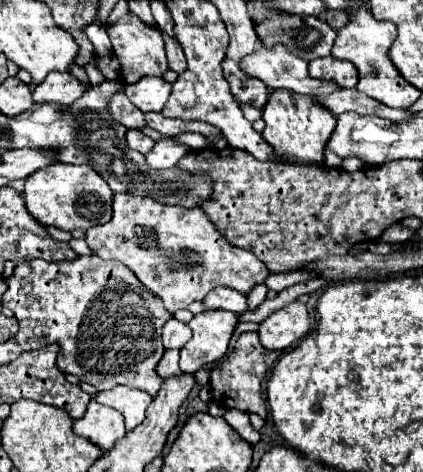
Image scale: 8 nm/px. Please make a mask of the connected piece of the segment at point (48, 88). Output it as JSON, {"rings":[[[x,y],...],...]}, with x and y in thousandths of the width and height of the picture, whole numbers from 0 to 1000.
{"rings":[[[125,153],[125,157],[111,157],[111,165],[97,178],[83,182],[78,212],[163,220],[182,212],[191,199],[196,199],[196,178],[177,161]]]}

